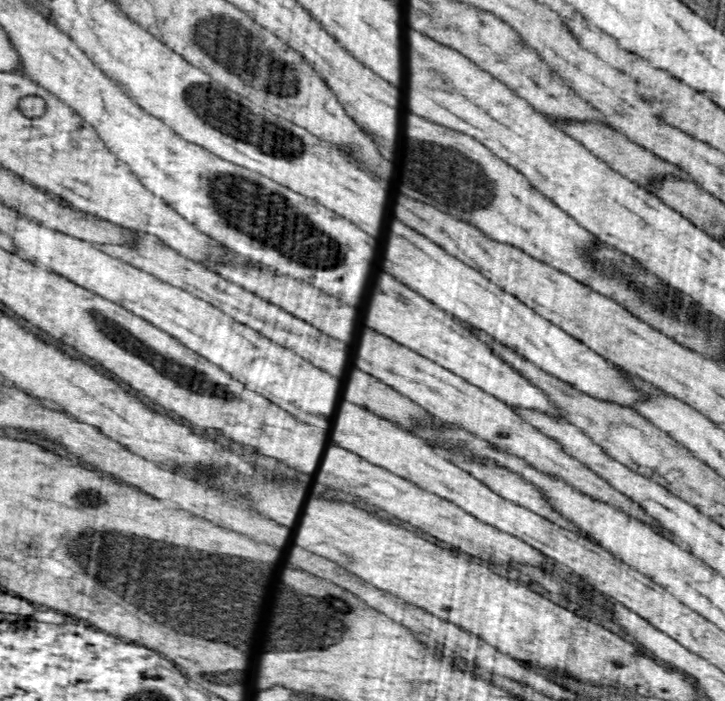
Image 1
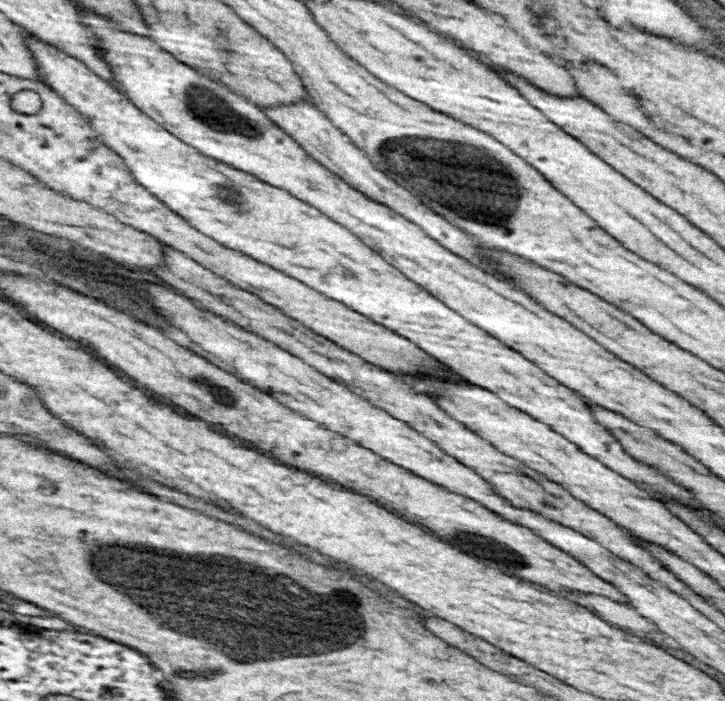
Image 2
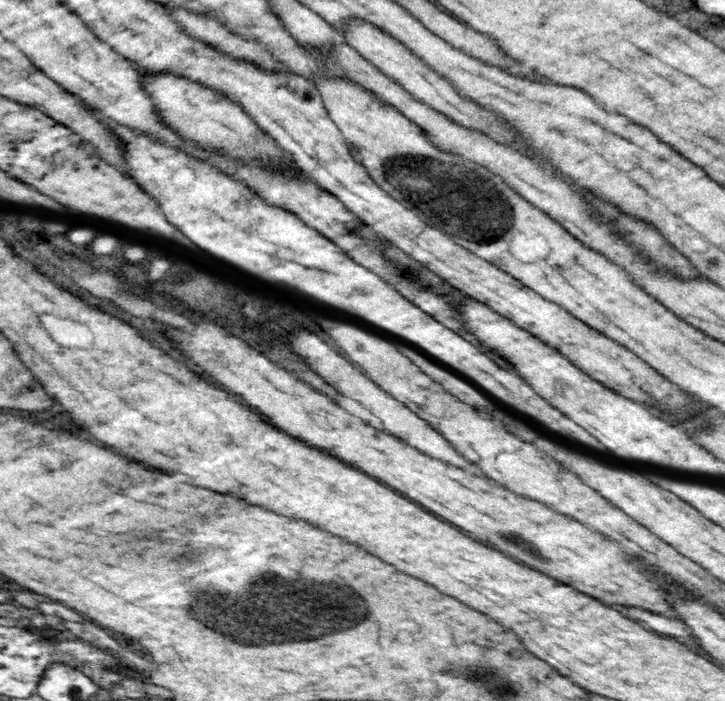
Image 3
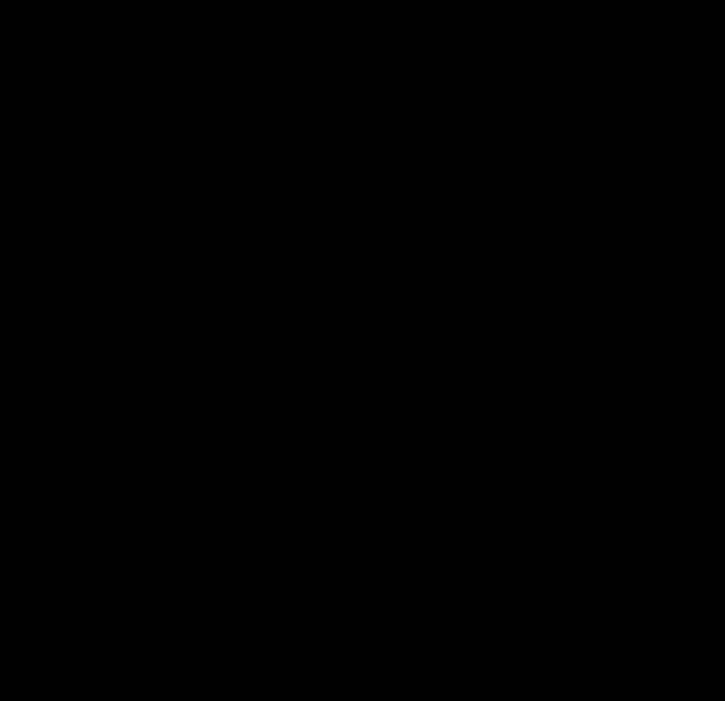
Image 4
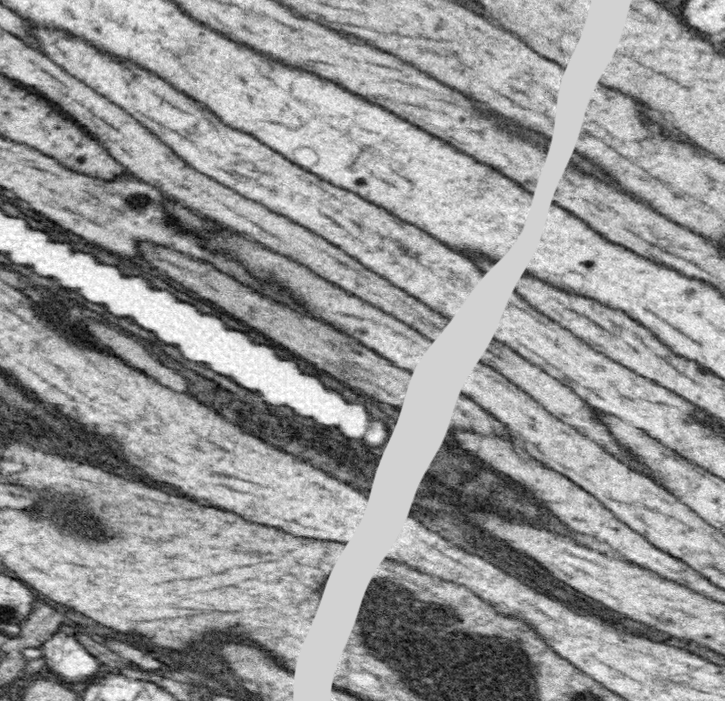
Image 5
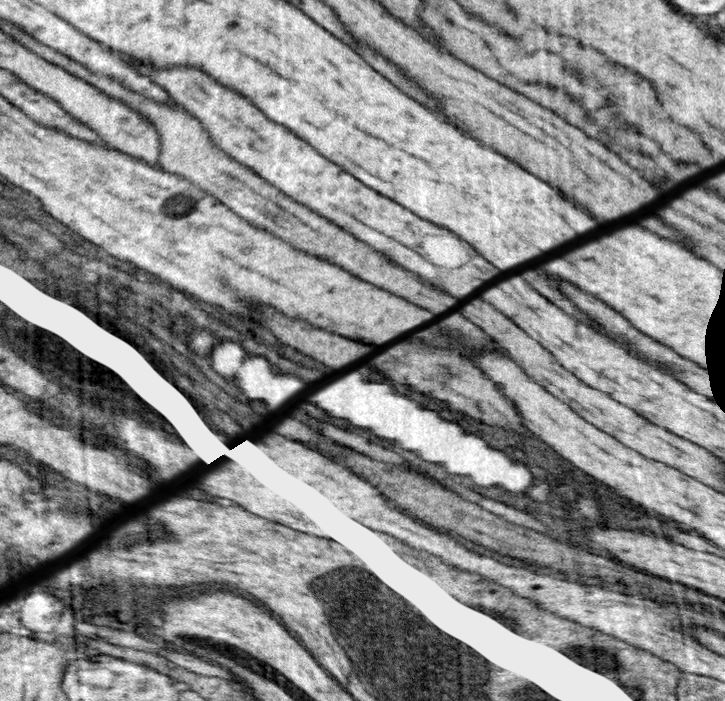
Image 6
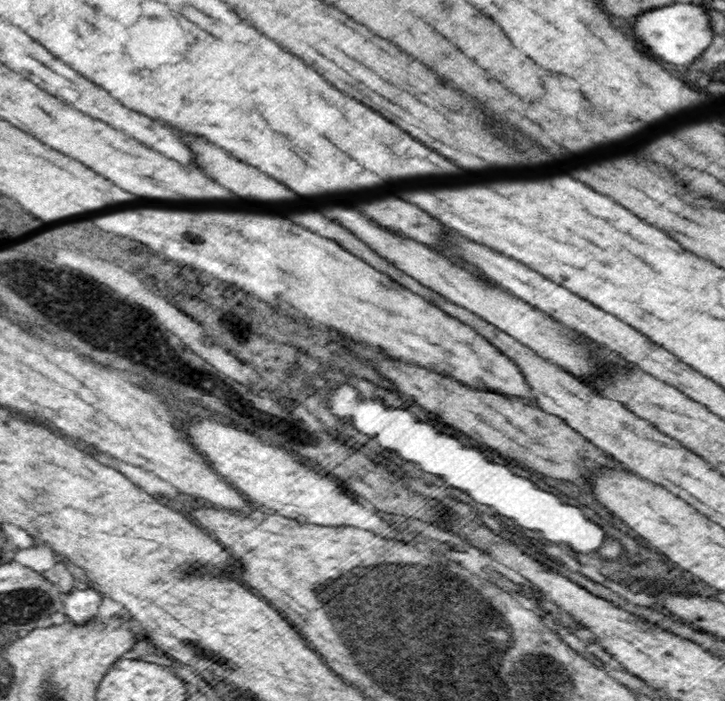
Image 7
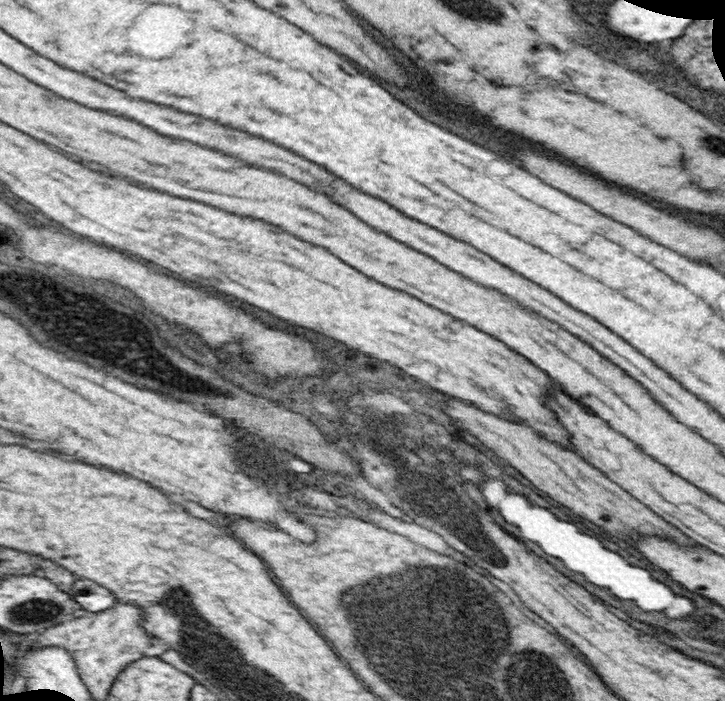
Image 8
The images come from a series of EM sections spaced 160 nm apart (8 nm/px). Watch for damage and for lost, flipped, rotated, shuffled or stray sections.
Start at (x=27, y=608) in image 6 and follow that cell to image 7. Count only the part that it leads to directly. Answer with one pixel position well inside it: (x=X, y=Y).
(x=81, y=604)

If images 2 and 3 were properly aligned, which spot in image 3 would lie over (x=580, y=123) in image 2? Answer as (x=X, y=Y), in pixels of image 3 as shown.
(x=573, y=134)

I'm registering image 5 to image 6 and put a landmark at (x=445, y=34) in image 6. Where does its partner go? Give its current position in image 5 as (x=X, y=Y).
(x=424, y=32)

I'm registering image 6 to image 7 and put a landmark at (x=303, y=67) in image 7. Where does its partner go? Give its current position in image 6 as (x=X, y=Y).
(x=328, y=33)

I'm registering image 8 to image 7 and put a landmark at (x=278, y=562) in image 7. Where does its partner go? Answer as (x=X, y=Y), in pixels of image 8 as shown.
(x=288, y=563)

